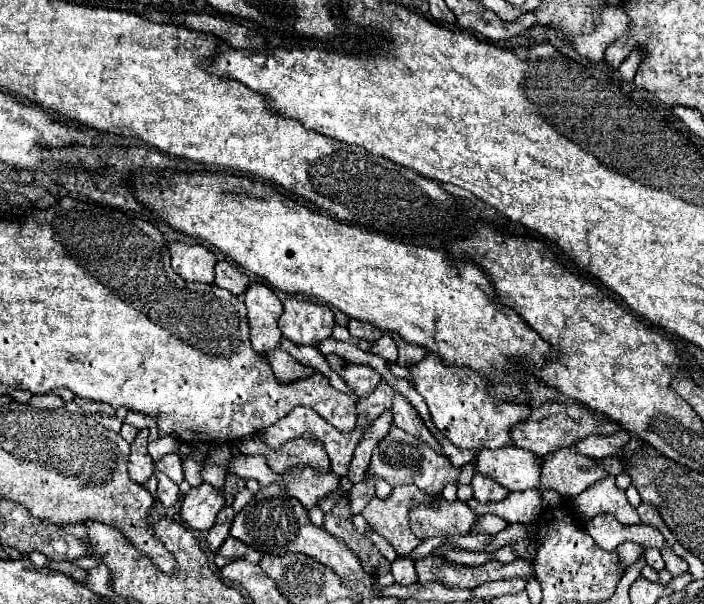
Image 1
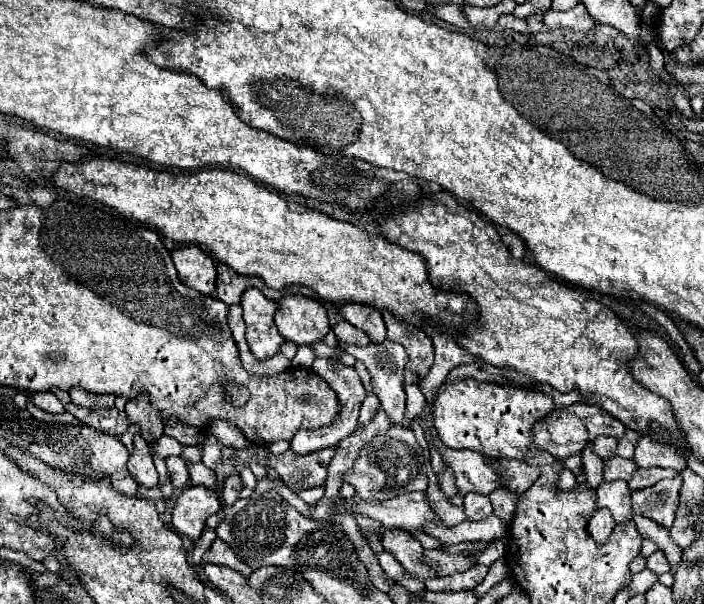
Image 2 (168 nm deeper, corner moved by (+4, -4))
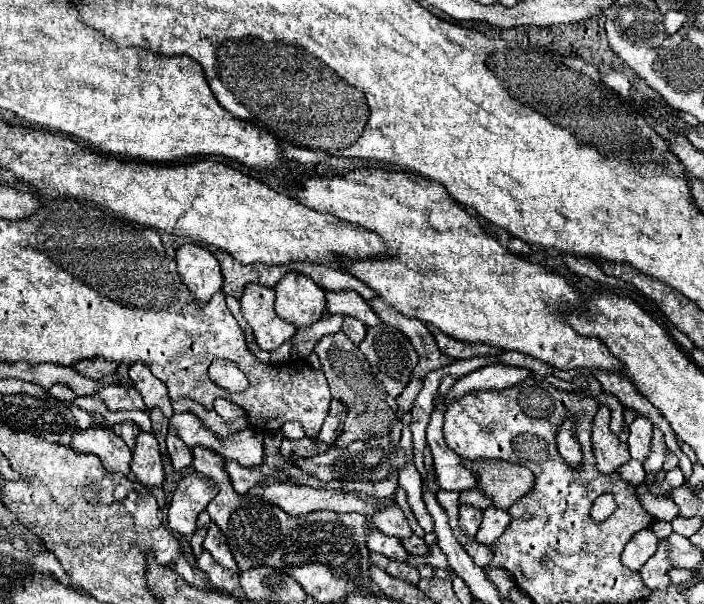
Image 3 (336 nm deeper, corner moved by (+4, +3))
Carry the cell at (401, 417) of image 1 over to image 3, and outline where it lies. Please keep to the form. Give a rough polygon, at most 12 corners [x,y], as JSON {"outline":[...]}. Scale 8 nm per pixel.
{"outline":[[394,327],[366,329],[360,351],[388,395],[412,379],[418,353]]}

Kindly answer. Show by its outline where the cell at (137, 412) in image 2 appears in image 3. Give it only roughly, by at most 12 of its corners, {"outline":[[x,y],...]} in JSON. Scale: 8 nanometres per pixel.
{"outline":[[130,365],[134,387],[144,399],[146,411],[160,407],[172,417],[172,401],[166,385],[142,365]]}

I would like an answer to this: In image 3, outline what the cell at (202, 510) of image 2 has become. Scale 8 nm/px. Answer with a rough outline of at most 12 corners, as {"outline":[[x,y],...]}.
{"outline":[[182,477],[168,507],[170,529],[192,535],[218,487]]}

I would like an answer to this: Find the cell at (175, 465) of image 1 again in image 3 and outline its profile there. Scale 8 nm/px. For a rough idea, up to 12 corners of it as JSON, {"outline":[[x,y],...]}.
{"outline":[[168,433],[168,455],[176,471],[192,463],[192,449],[176,433]]}

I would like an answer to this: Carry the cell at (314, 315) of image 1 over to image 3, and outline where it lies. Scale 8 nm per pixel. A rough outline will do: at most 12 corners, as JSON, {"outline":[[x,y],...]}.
{"outline":[[302,273],[274,291],[278,317],[296,327],[316,323],[324,291]]}

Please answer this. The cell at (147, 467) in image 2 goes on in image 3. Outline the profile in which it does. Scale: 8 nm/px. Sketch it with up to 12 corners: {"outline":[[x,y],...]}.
{"outline":[[152,433],[136,437],[132,471],[146,487],[162,487],[162,455]]}

